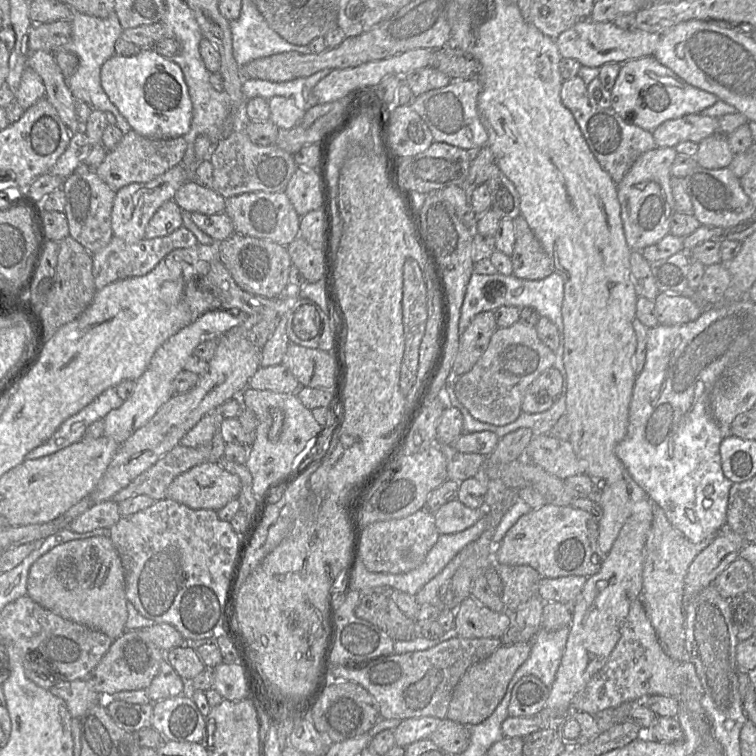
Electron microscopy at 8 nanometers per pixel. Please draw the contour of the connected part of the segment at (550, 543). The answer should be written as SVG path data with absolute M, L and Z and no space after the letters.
M545 503L539 508L531 509L522 515L506 532L499 544L494 545L493 561L507 565L528 565L541 577L560 578L565 576L589 577L597 573L605 556L598 548L598 523L592 514L573 506L557 506Z

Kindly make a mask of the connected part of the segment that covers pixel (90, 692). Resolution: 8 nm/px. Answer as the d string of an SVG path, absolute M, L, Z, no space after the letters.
M84 679L60 682L48 690L65 701L72 718L79 719L89 708L99 703L101 696Z

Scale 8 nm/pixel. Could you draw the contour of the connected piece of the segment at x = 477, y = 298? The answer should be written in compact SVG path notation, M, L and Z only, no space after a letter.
M473 272L467 285L463 300L461 315L459 320L459 334L461 335L475 315L484 311L494 311L501 306L516 306L518 308L531 307L537 311L539 316L548 318L557 327L560 334L560 344L555 351L556 360L554 362L562 377L566 376L563 364L564 338L562 302L564 296L564 281L560 274L552 272L549 276L541 280L527 280L517 278L513 274L503 275L500 273L484 275Z

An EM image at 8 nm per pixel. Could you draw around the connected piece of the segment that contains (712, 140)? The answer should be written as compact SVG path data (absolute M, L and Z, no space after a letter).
M717 132L698 144L695 155L698 166L706 169L721 169L730 165L734 157L726 135Z

